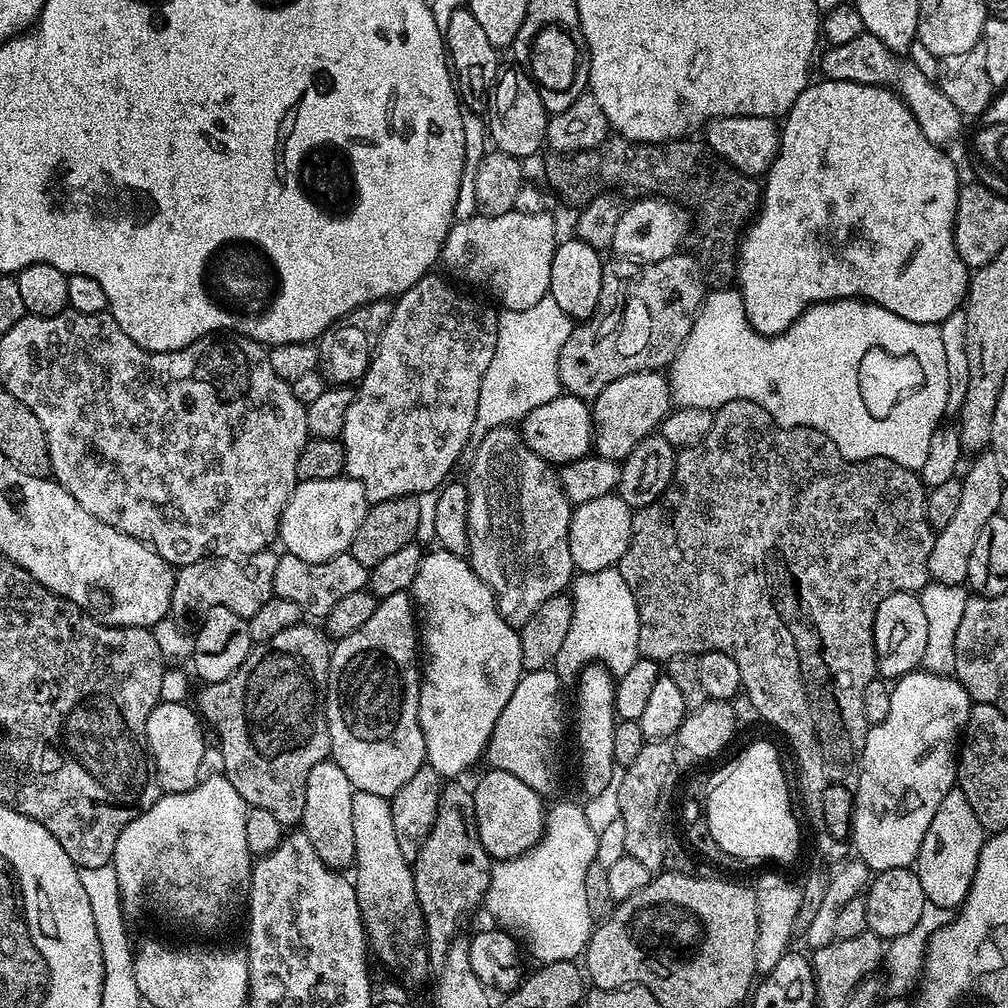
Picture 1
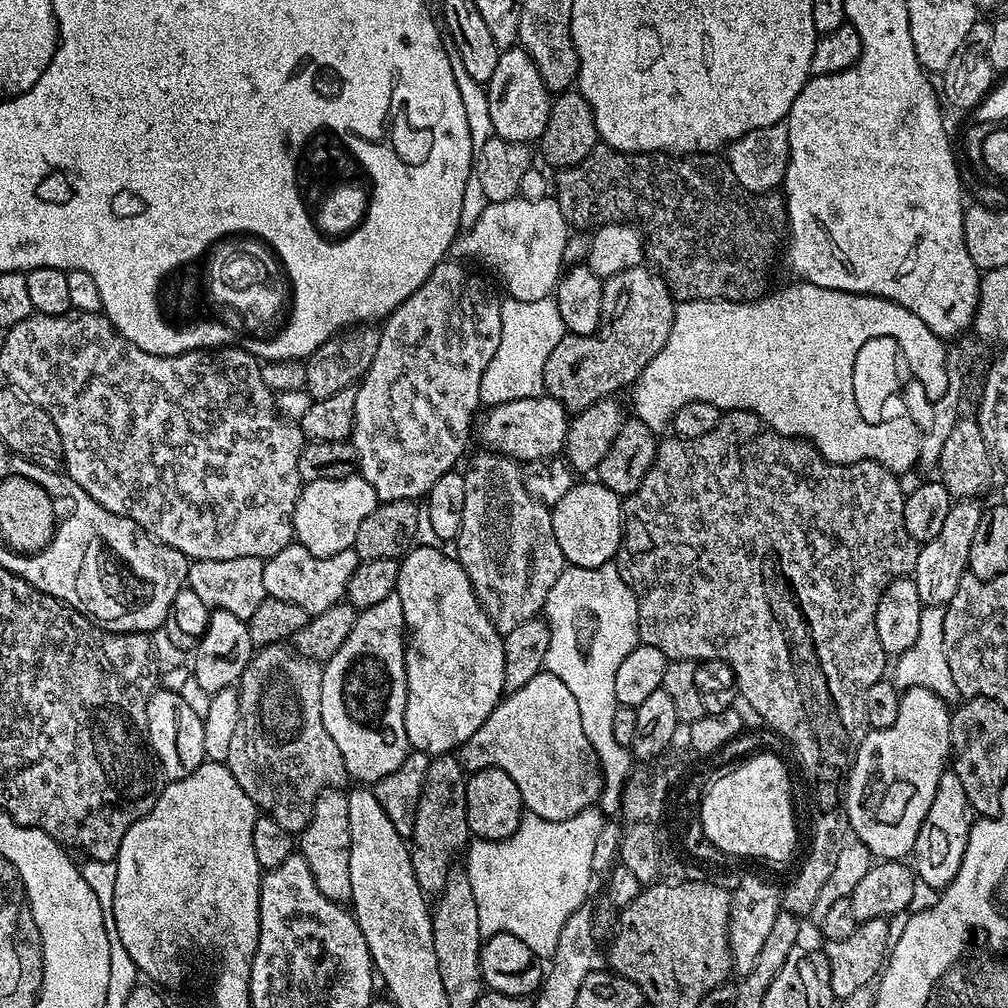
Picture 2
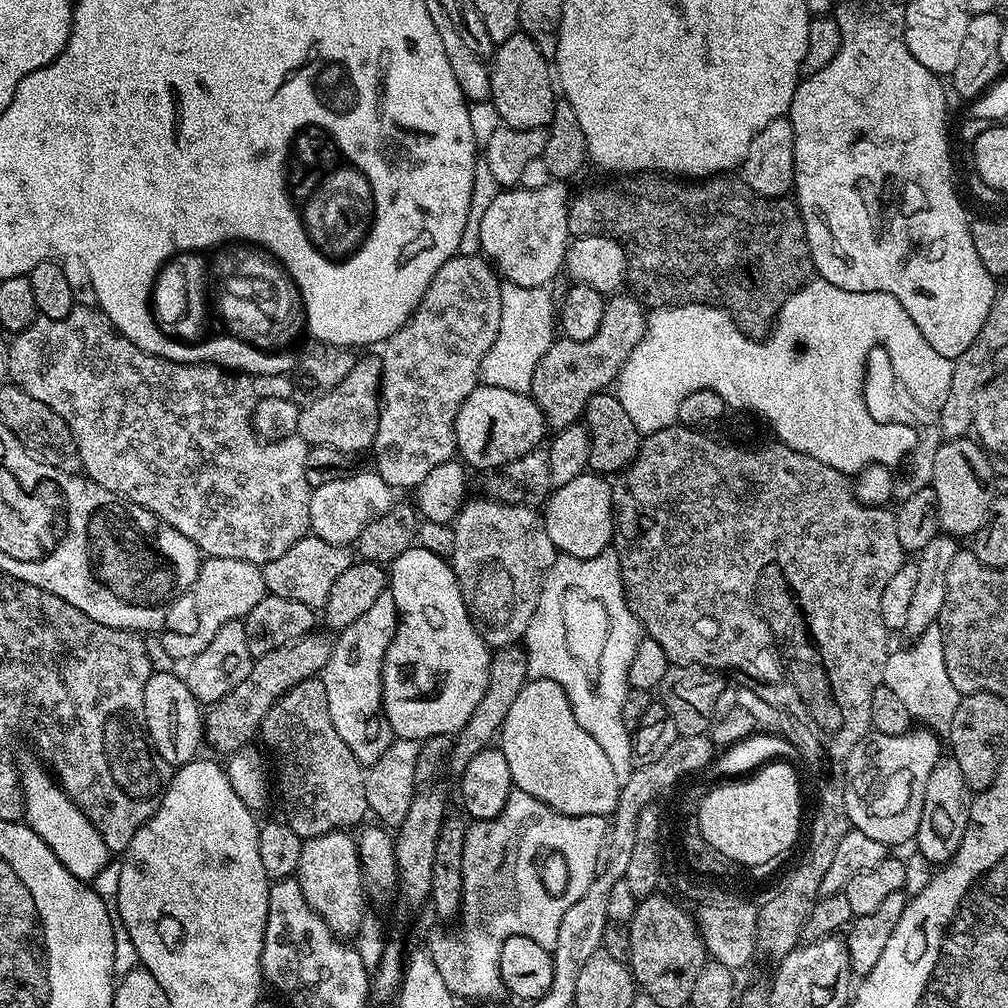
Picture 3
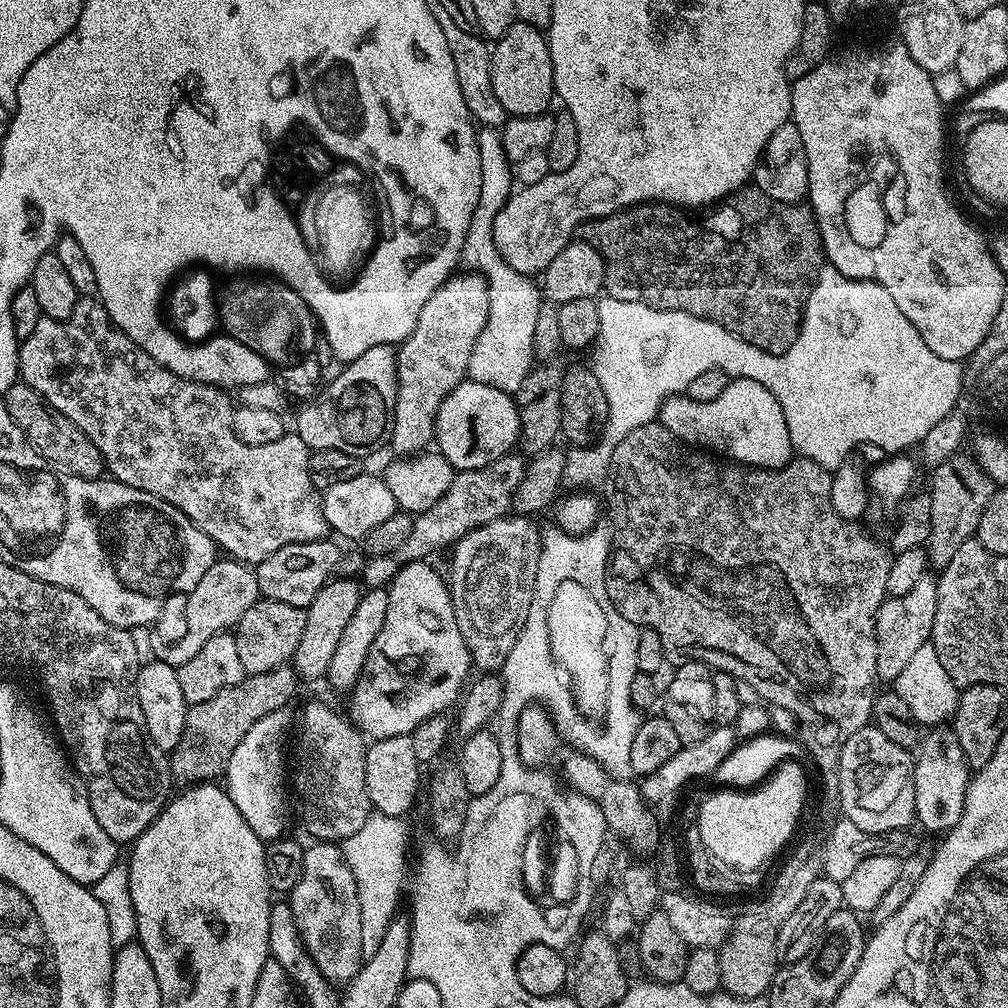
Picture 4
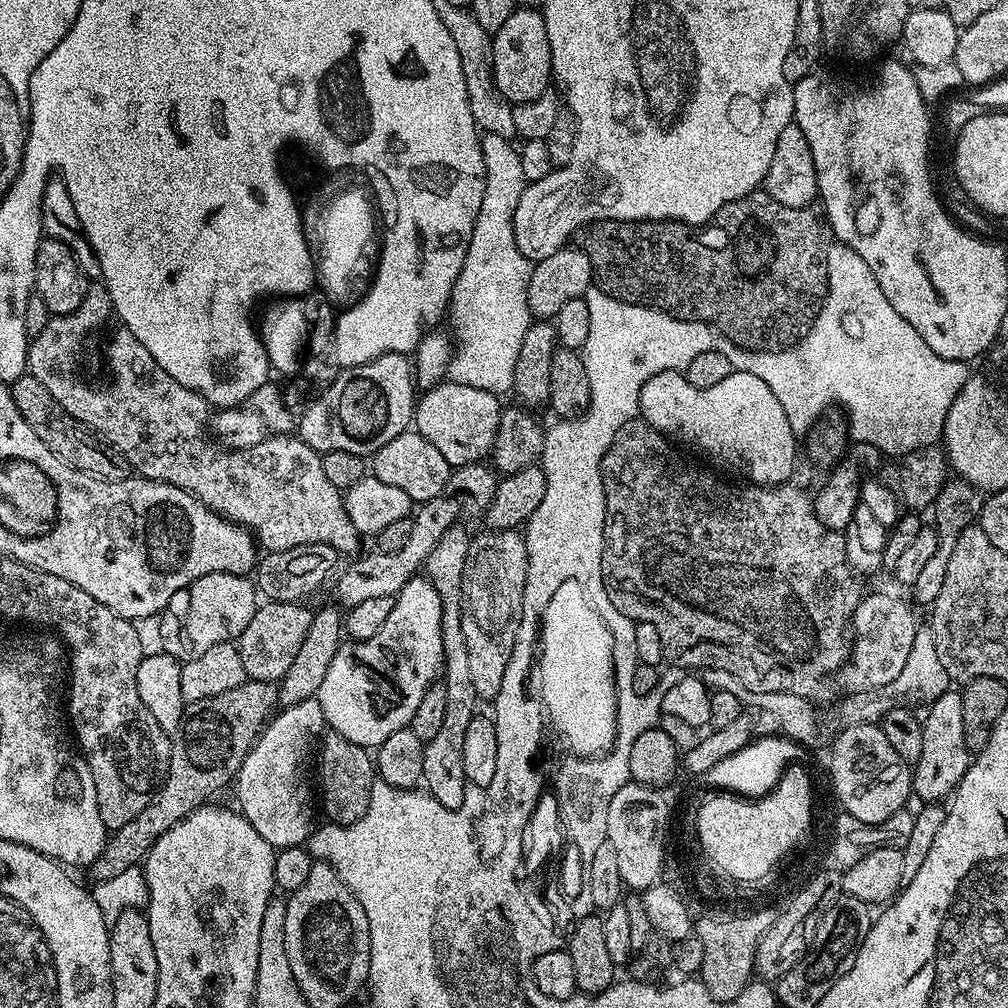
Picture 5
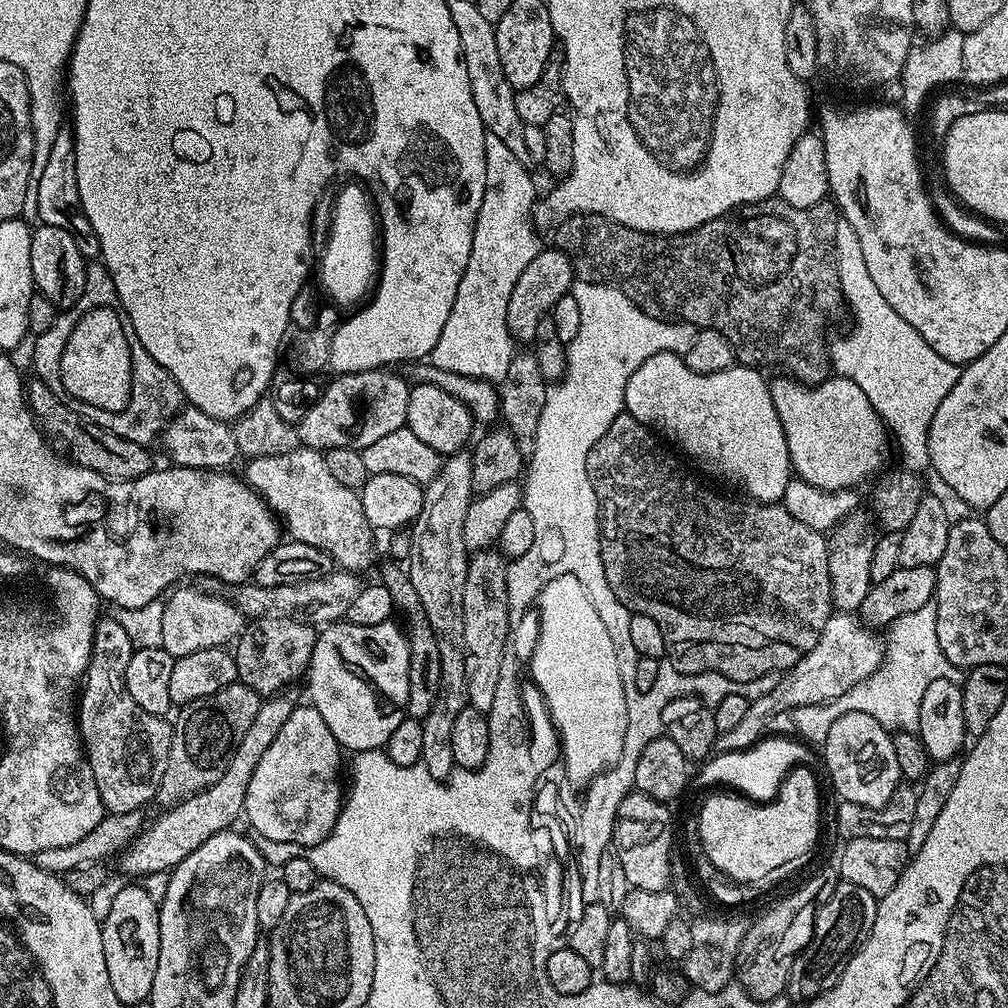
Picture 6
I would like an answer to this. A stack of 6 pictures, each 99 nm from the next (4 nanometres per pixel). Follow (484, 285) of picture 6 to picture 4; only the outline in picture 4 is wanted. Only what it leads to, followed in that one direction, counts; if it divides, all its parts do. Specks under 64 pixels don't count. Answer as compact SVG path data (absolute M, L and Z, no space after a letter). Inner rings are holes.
M481 127L476 141L478 154L482 158L482 194L478 194L478 206L474 206L474 218L470 218L470 230L466 230L466 242L460 251L460 259L467 271L478 272L488 281L490 314L486 318L482 334L478 336L478 342L474 342L474 354L470 354L467 379L482 382L482 386L494 386L494 390L515 394L534 367L534 330L537 328L542 288L533 277L514 270L514 266L510 266L504 261L502 254L498 254L498 246L494 246L494 218L498 216L498 210L506 206L508 197L514 191L514 164L505 154L503 138L495 127Z

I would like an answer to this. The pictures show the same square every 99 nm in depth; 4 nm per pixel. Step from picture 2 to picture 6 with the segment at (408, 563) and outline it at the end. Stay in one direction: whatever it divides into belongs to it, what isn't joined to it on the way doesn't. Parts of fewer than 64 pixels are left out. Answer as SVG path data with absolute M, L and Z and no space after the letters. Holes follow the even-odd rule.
M395 619L378 622L378 626L358 626L347 622L327 625L317 635L314 654L308 663L306 681L311 707L322 714L330 734L349 753L383 749L390 734L406 719L405 709L410 698L410 646L405 629Z

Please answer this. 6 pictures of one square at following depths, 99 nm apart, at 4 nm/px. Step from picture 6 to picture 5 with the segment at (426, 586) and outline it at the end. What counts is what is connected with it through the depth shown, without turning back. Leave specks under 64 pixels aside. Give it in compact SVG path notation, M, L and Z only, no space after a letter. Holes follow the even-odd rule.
M453 526L446 534L442 534L442 538L438 538L438 544L430 550L422 569L423 575L438 592L438 598L442 604L442 650L444 651L442 682L446 686L446 714L442 726L439 727L438 734L434 734L434 738L427 740L424 746L422 784L435 800L447 808L462 806L470 787L462 770L462 745L466 735L466 726L470 726L470 722L478 714L478 708L476 708L478 697L472 685L470 665L466 655L466 638L462 635L462 570L466 567L466 550L470 539L469 533L464 533L462 529L463 527Z

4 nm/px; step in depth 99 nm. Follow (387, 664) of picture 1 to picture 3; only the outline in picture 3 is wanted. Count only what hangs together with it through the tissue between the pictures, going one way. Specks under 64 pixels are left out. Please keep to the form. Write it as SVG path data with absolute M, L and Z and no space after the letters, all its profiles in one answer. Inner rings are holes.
M386 590L382 594L378 594L377 600L359 618L354 618L354 622L350 622L350 626L339 629L337 636L340 637L335 637L332 653L322 673L322 679L326 686L326 702L330 706L330 722L334 722L334 730L338 730L342 742L346 742L346 746L350 746L350 754L354 754L354 758L358 758L358 762L365 766L378 762L378 758L382 758L382 754L386 754L386 750L394 739L392 727L384 713L380 675L386 658L386 650L396 633L397 619L396 603L392 591Z

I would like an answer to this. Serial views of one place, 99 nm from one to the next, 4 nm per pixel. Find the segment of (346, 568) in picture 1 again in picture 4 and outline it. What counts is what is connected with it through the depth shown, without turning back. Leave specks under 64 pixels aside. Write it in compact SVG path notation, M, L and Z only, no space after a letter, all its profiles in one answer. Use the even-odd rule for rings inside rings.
M325 538L282 546L282 550L274 550L270 558L255 565L261 597L274 602L290 602L290 606L307 609L308 604L314 602L318 590L322 590L322 586L326 586L333 579L335 572L332 571L340 564L340 548L330 541L331 539Z

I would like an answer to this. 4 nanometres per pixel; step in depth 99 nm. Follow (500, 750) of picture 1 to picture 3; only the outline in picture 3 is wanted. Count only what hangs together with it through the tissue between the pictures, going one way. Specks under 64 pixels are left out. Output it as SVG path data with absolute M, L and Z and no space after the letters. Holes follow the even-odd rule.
M531 679L524 685L504 719L498 746L506 755L515 789L538 798L553 812L570 817L598 815L608 818L616 811L622 776L612 765L615 764L613 757L608 756L601 744L579 726L568 695L553 679Z

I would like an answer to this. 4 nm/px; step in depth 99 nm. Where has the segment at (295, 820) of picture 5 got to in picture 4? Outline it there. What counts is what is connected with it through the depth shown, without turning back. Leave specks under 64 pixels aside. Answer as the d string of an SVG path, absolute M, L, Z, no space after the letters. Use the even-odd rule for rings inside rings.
M291 707L279 708L274 714L266 714L266 718L258 718L258 722L254 722L254 726L246 734L246 738L242 738L238 750L234 750L228 763L227 794L239 813L250 824L251 830L254 830L263 842L281 839L287 833L284 832L288 828L288 796L284 793L284 727L291 720L293 723L294 712L292 716L292 711Z

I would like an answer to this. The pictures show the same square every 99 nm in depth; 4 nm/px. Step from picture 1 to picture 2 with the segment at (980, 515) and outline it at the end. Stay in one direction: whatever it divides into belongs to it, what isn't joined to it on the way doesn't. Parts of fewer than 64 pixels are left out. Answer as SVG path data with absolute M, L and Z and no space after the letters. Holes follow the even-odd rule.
M962 498L953 503L940 533L922 545L914 573L921 605L946 606L954 598L954 594L958 594L958 582L962 582L968 572L970 542L980 521L982 508L976 504L979 503L972 498Z

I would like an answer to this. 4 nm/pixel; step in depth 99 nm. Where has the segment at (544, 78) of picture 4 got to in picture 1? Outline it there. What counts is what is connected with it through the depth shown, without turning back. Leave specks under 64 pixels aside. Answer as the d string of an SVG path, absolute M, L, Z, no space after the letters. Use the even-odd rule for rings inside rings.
M505 67L497 75L490 107L486 113L486 132L489 137L492 135L492 140L496 143L493 144L495 151L526 158L534 155L540 147L545 147L544 135L548 129L550 113L546 106L542 106L542 98L531 76L519 67L511 67Z

